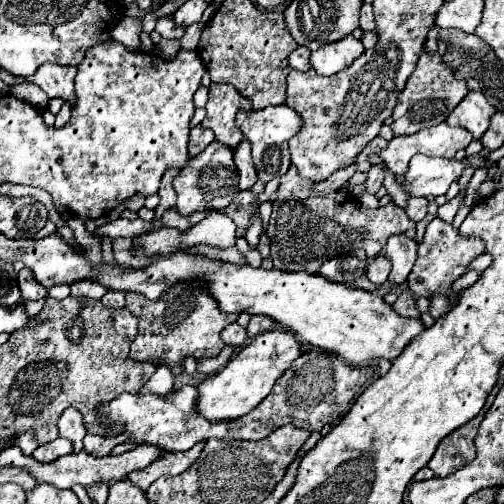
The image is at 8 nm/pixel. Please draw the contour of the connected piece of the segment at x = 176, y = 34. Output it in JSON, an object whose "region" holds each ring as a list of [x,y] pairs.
{"region":[[[162,16],[156,22],[156,32],[160,32],[162,38],[182,38],[184,36],[184,26],[176,24],[172,16]]]}

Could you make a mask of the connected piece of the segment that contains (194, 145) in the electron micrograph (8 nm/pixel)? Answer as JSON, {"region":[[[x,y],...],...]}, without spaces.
{"region":[[[194,126],[190,130],[190,144],[188,144],[190,158],[194,158],[200,150],[204,150],[210,142],[214,142],[214,134],[202,126]]]}

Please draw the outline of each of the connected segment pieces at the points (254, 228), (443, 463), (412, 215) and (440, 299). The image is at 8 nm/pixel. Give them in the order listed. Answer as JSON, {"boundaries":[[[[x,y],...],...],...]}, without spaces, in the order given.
{"boundaries":[[[[254,218],[254,222],[248,226],[248,244],[250,246],[256,246],[260,234],[262,234],[262,220],[260,218]]],[[[480,412],[476,418],[472,418],[464,426],[456,428],[438,444],[434,458],[428,462],[428,468],[434,472],[435,476],[446,477],[476,458],[474,438],[482,418],[484,418],[484,412]]],[[[411,197],[406,208],[406,214],[410,220],[420,222],[428,213],[428,200],[425,197]]],[[[436,294],[436,296],[430,296],[430,316],[432,318],[440,318],[448,312],[450,308],[450,302],[444,294]]]]}

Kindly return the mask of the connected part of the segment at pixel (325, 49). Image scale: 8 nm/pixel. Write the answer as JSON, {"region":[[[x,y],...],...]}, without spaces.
{"region":[[[350,34],[334,44],[324,44],[314,50],[310,56],[310,64],[316,72],[322,72],[322,76],[330,76],[346,68],[356,56],[360,56],[360,52],[364,52],[362,42]]]}

